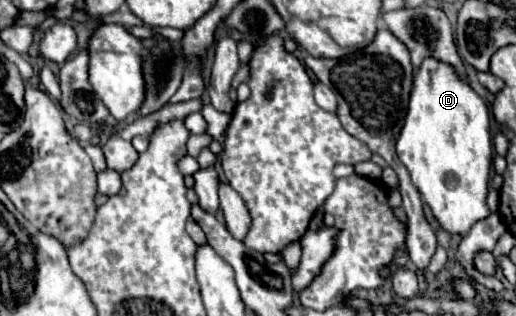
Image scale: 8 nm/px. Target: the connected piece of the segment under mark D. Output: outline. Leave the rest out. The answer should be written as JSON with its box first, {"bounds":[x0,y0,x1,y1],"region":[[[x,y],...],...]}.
{"bounds":[396,58,492,236],"region":[[[424,58],[414,72],[408,114],[396,142],[396,154],[444,230],[464,236],[472,224],[490,216],[486,206],[492,165],[488,106],[450,64]]]}

